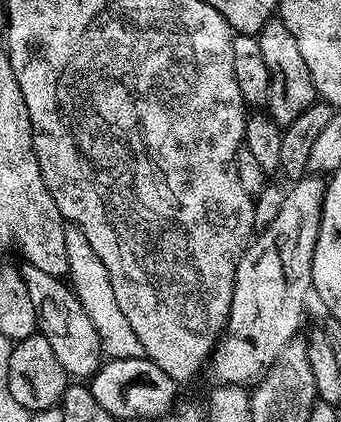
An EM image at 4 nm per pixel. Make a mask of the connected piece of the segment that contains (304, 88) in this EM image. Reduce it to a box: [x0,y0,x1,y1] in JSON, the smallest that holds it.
[260,17,318,129]

